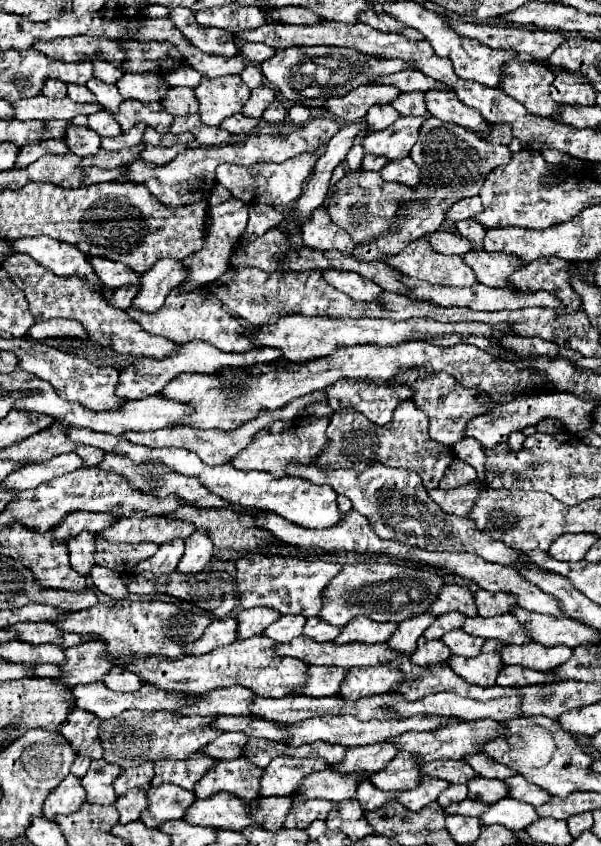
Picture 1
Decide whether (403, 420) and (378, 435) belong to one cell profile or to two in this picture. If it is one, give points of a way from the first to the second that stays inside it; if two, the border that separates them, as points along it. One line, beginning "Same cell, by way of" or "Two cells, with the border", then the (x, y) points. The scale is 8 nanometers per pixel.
Same cell, by way of (395, 438)

